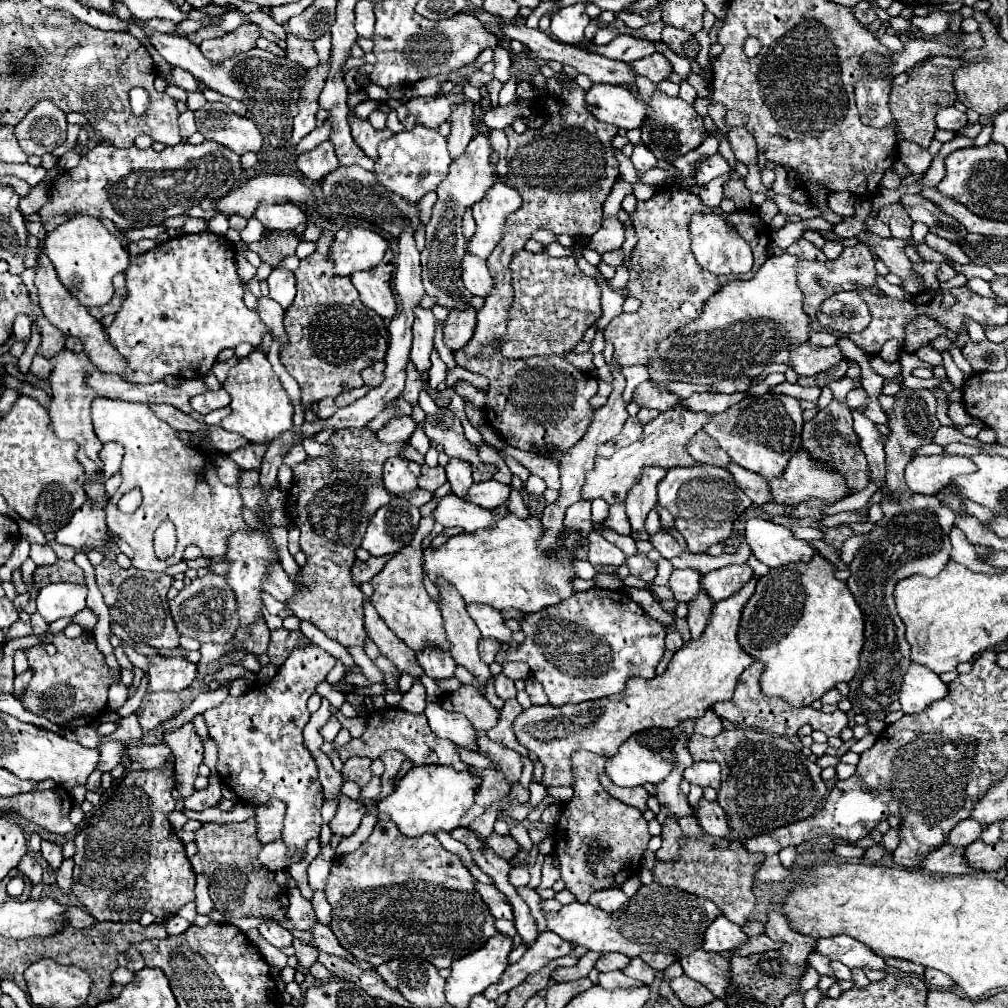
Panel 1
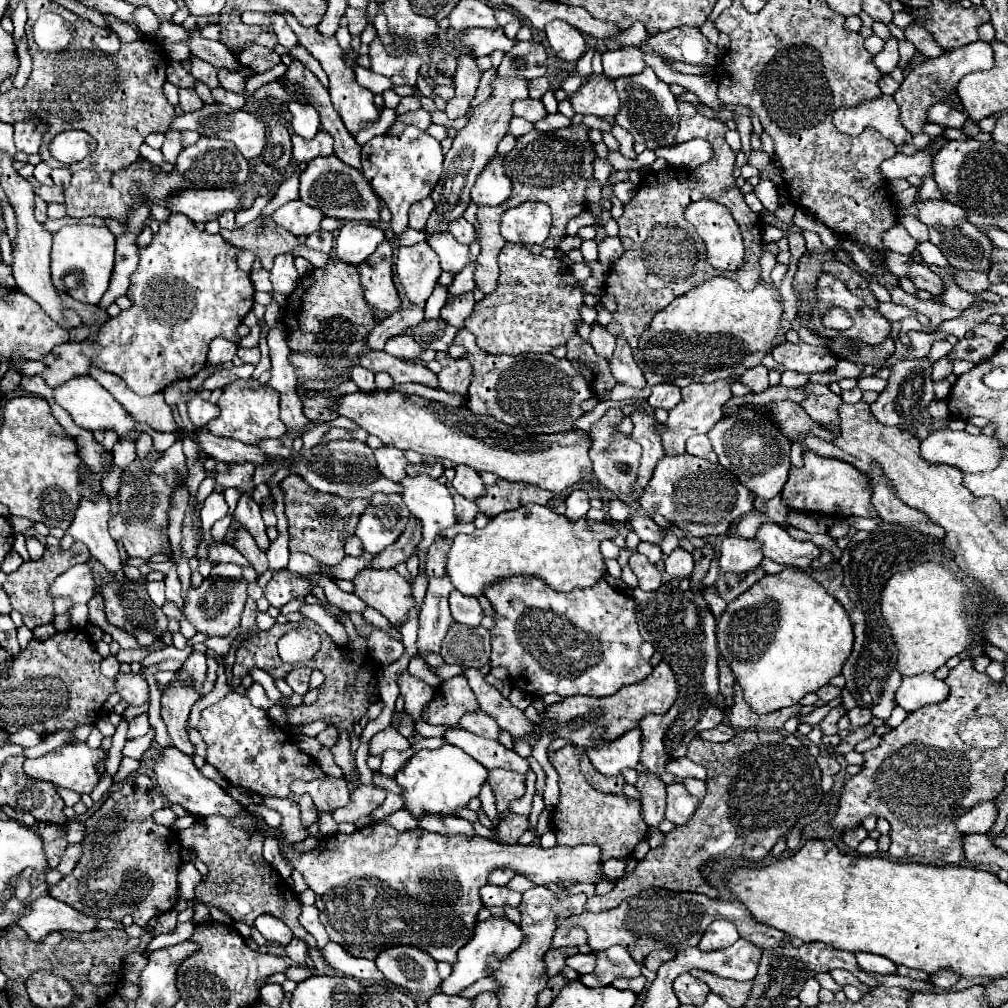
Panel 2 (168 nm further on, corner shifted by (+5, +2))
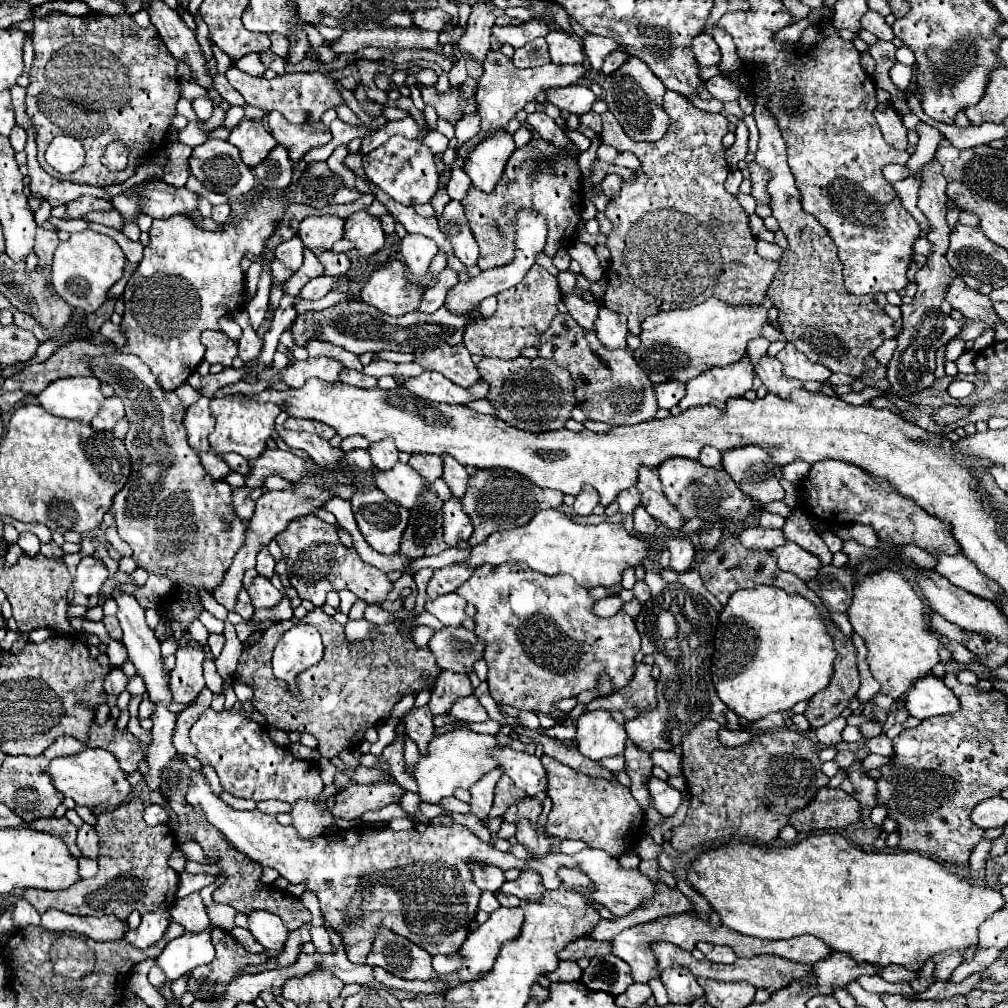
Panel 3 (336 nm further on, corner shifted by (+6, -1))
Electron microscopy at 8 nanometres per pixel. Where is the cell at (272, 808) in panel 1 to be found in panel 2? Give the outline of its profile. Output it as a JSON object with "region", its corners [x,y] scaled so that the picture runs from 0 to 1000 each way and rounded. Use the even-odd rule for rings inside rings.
{"region":[[[261,792],[259,800],[273,804],[271,794],[275,798],[275,806],[281,810],[281,815],[277,819],[279,835],[281,837],[291,837],[303,833],[305,831],[305,821],[297,813],[297,800],[293,800],[293,796],[289,796],[287,792]]]}

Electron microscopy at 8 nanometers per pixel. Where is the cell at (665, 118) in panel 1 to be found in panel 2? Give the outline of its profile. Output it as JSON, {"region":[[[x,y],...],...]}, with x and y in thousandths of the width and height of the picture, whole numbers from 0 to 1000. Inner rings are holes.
{"region":[[[646,67],[636,73],[612,77],[610,85],[616,97],[616,111],[610,119],[614,125],[626,131],[630,141],[638,141],[644,149],[654,145],[670,145],[670,133],[674,129],[674,113],[672,113],[672,99],[664,85],[656,81]]]}

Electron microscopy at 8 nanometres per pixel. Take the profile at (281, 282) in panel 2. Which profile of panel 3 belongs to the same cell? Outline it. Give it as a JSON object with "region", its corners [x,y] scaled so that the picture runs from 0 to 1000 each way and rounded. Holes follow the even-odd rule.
{"region":[[[292,233],[290,237],[280,239],[274,245],[274,255],[278,259],[282,259],[284,265],[296,269],[298,263],[300,263],[300,257],[302,257],[302,241],[300,241],[300,237],[296,233]]]}

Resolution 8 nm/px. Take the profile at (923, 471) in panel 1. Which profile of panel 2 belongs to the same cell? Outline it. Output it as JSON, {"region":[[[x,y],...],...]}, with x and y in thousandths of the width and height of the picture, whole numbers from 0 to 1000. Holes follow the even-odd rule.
{"region":[[[928,427],[914,440],[914,454],[922,460],[947,462],[953,468],[975,468],[989,462],[995,442],[985,433],[963,433],[959,429]]]}

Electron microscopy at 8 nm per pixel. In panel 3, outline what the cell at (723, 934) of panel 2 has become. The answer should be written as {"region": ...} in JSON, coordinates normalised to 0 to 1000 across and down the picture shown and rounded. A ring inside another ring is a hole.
{"region":[[[692,936],[690,939],[698,945],[700,951],[704,951],[704,953],[708,953],[708,955],[720,955],[720,957],[724,957],[724,955],[730,953],[730,945],[728,945],[724,939],[720,939],[720,938]]]}

